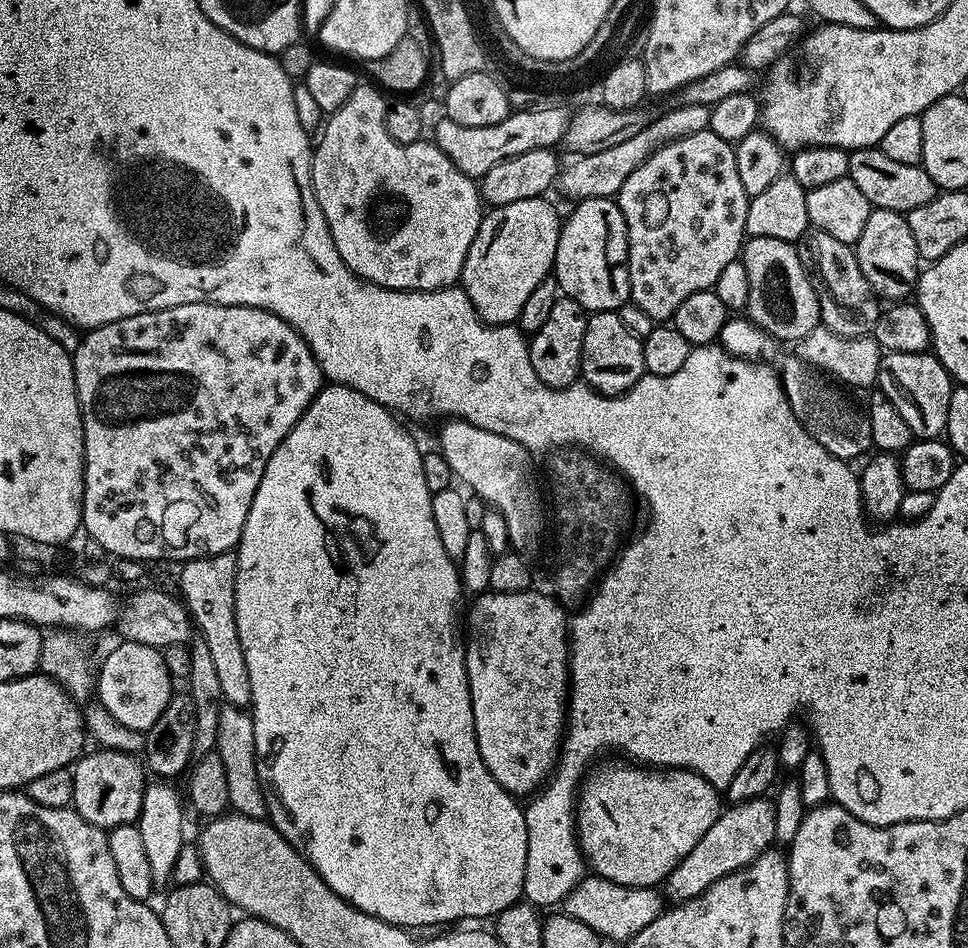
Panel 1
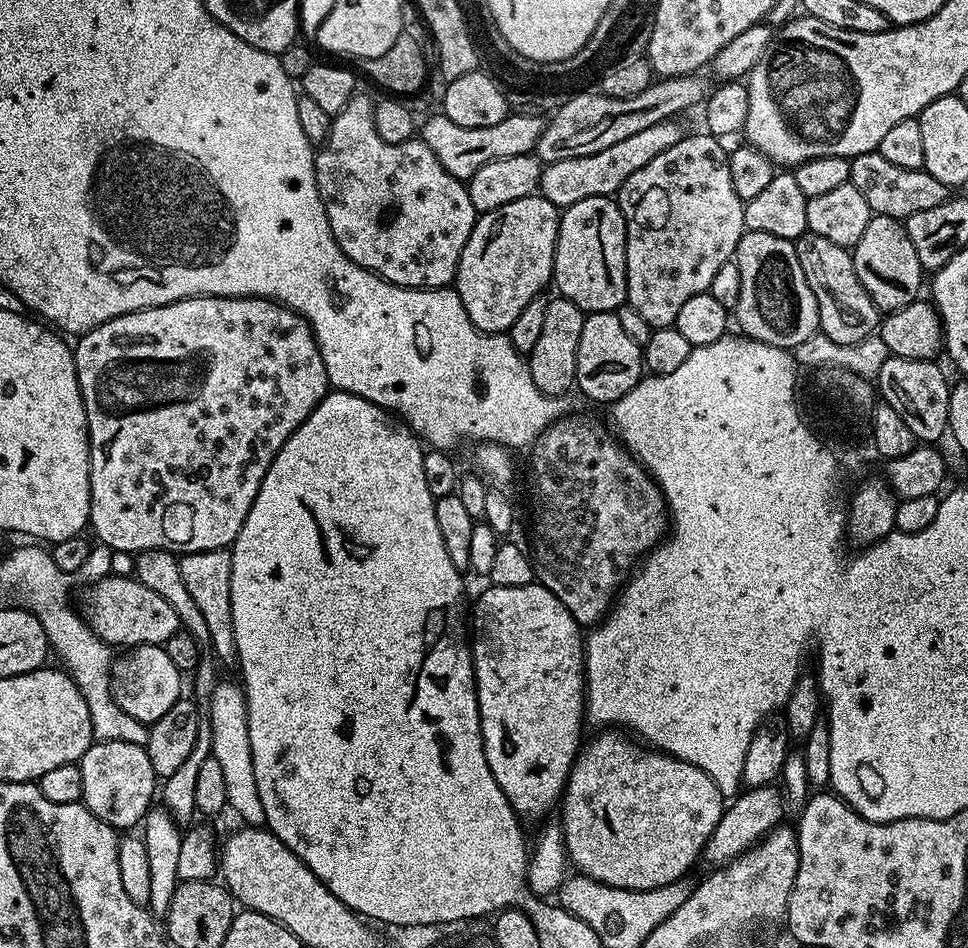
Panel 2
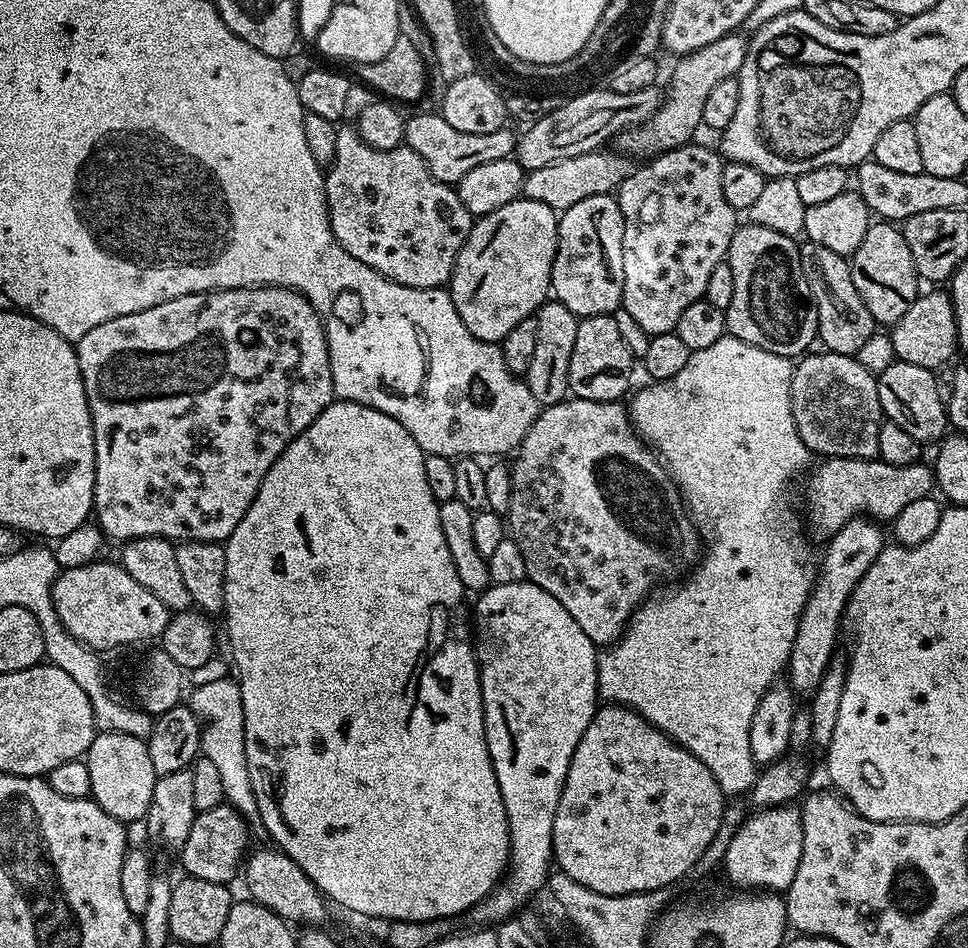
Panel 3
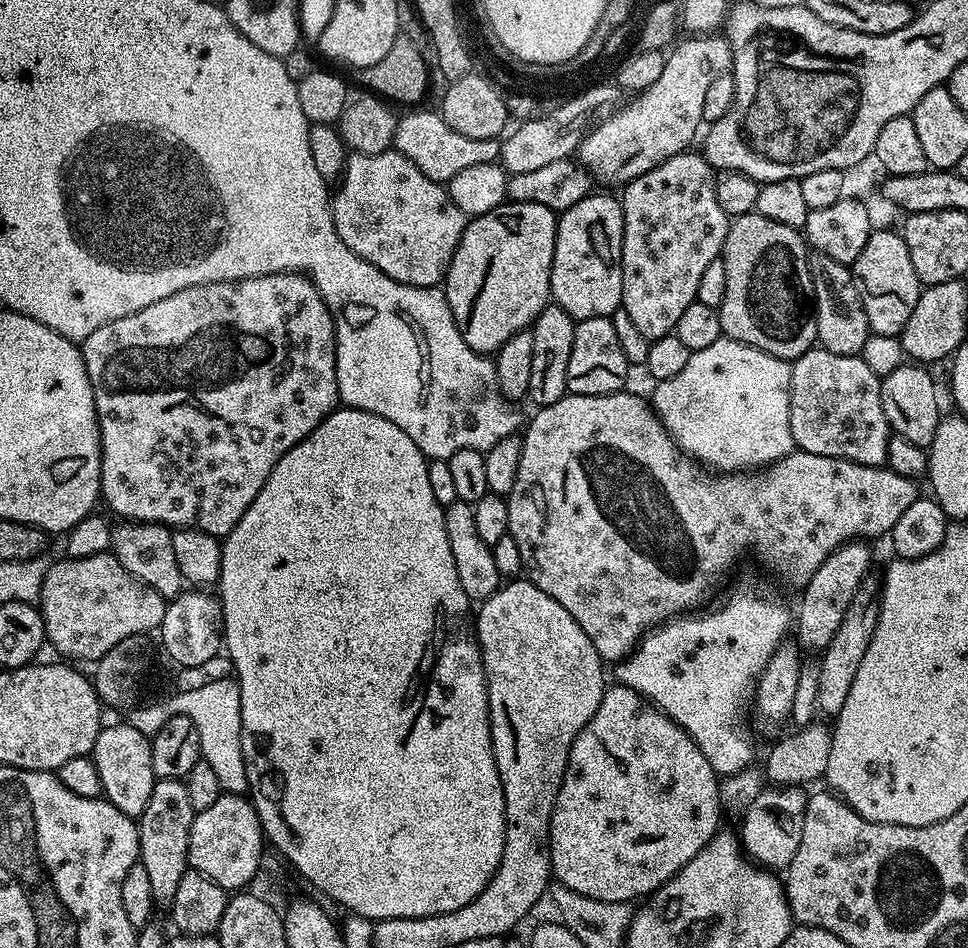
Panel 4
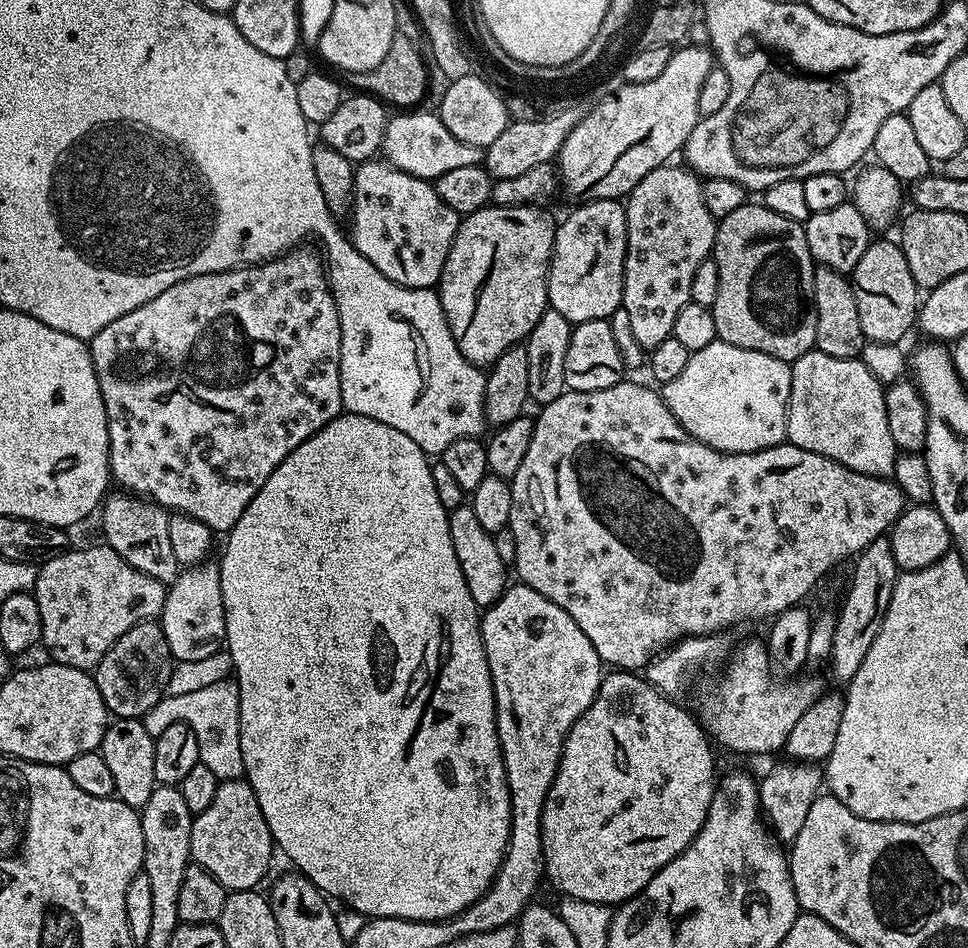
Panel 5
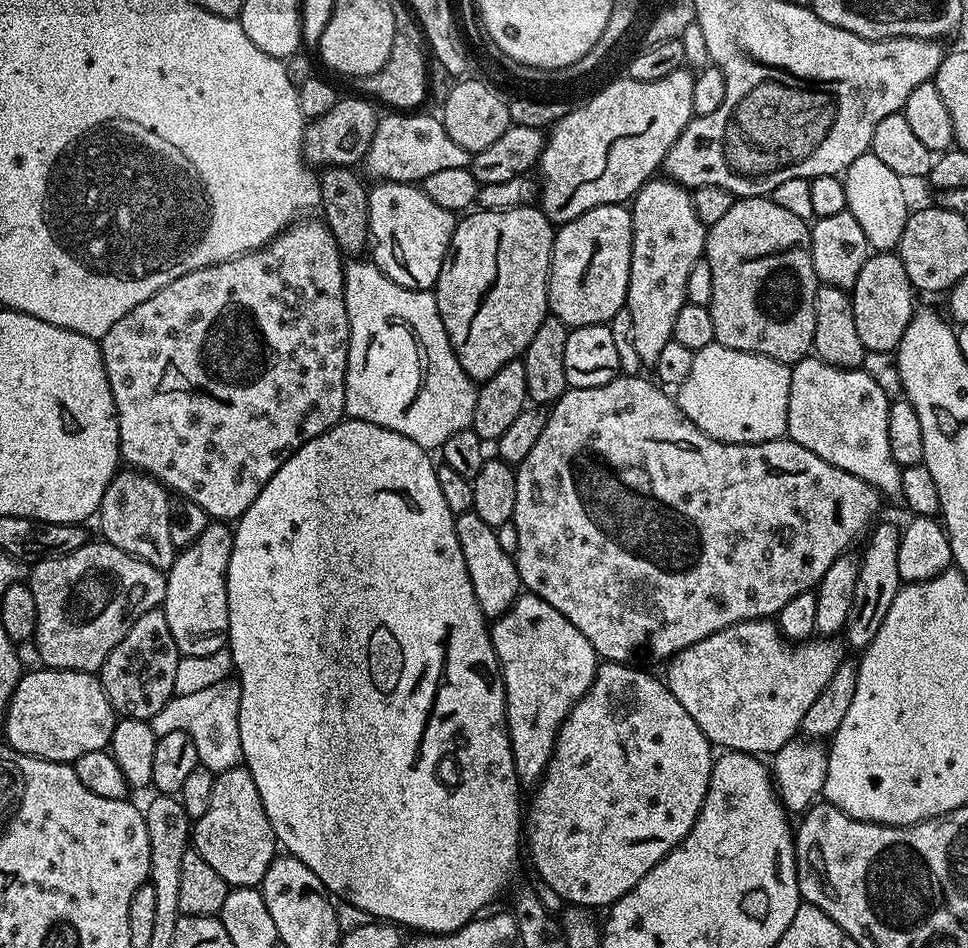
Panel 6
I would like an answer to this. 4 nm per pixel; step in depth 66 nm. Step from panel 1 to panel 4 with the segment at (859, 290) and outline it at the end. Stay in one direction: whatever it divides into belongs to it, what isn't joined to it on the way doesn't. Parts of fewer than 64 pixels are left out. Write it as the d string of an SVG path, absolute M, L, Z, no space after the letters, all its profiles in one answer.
M809 251L808 273L812 279L812 298L816 306L816 339L819 347L831 354L860 356L869 338L866 310L862 310L862 298L858 294L858 286L852 277L851 267L842 262L834 262L827 254Z

